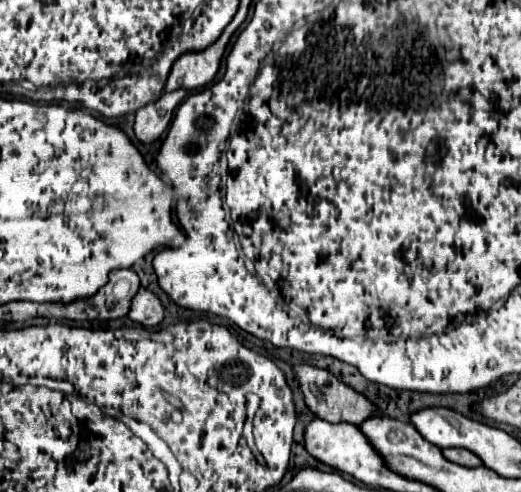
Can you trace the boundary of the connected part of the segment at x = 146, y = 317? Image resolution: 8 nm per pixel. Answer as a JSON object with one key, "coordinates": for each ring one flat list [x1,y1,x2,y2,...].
{"coordinates":[[140,288,132,300,132,308,128,312,128,318,142,324,142,326,154,328,164,320,164,306,154,292]]}

